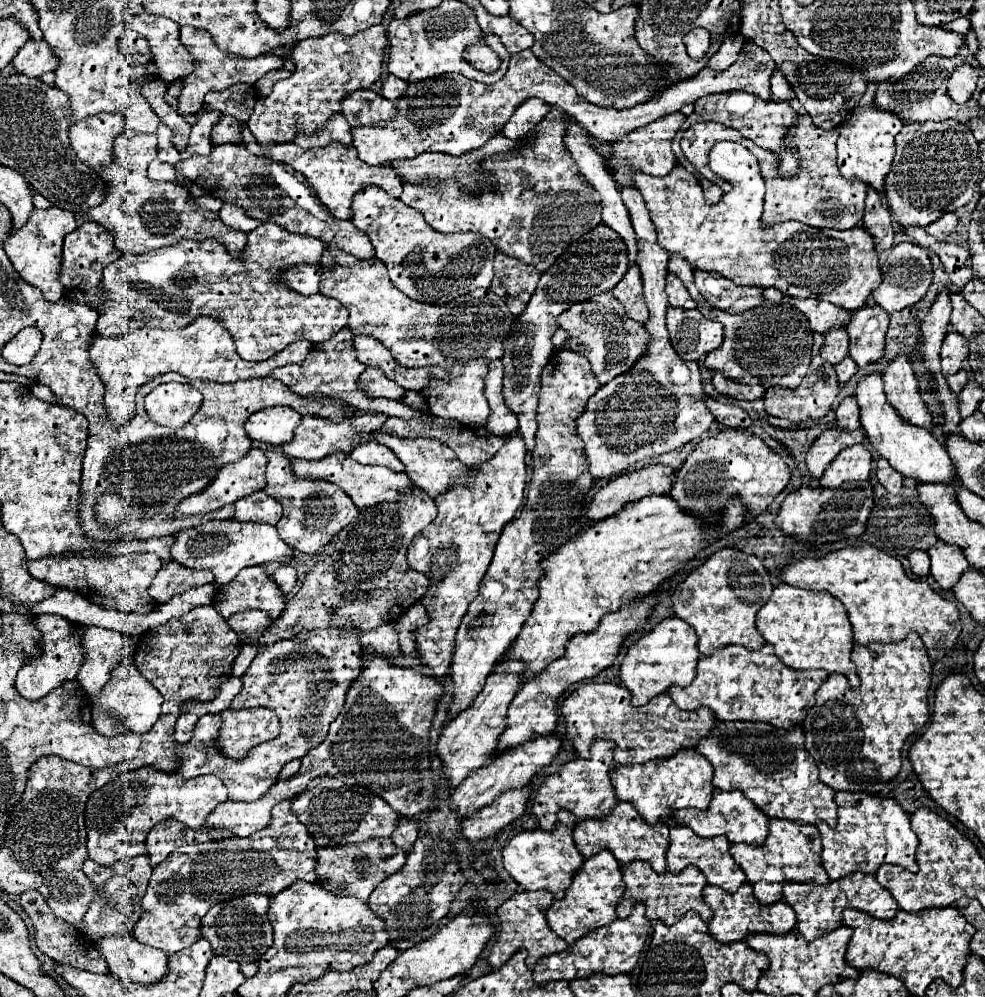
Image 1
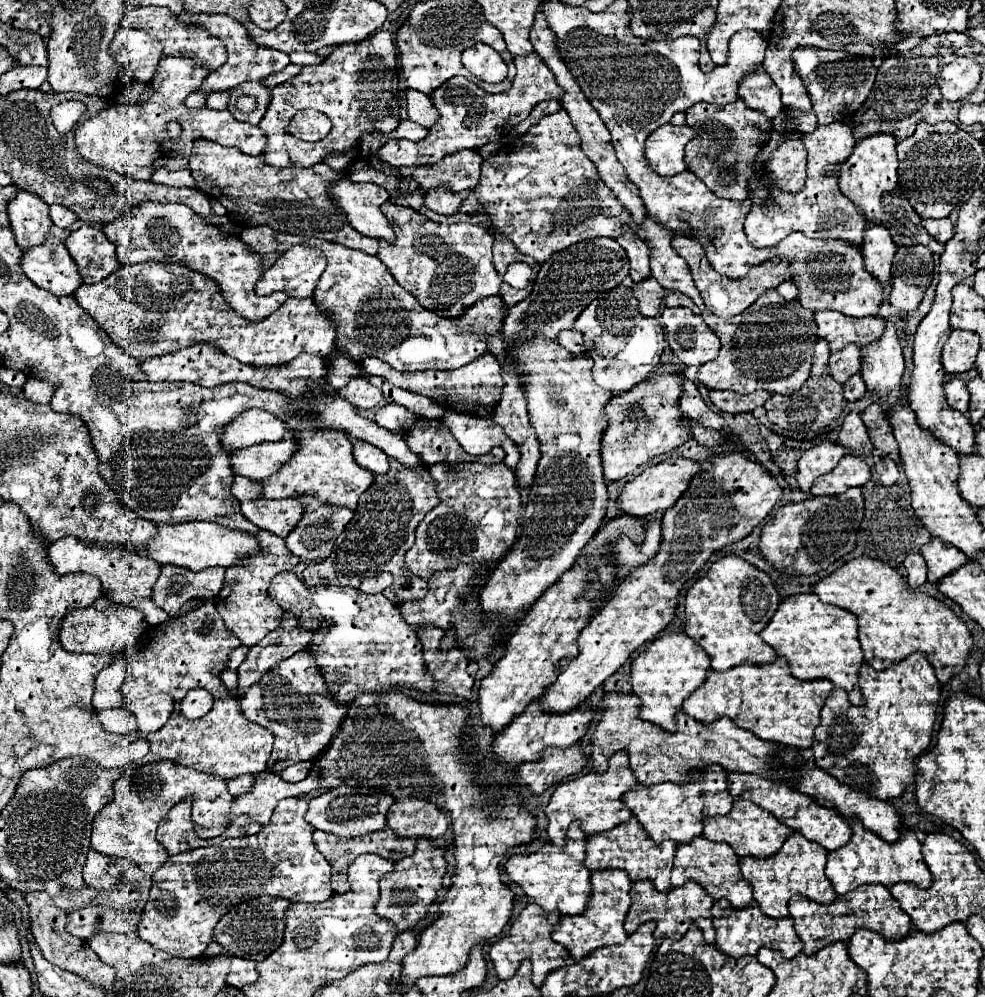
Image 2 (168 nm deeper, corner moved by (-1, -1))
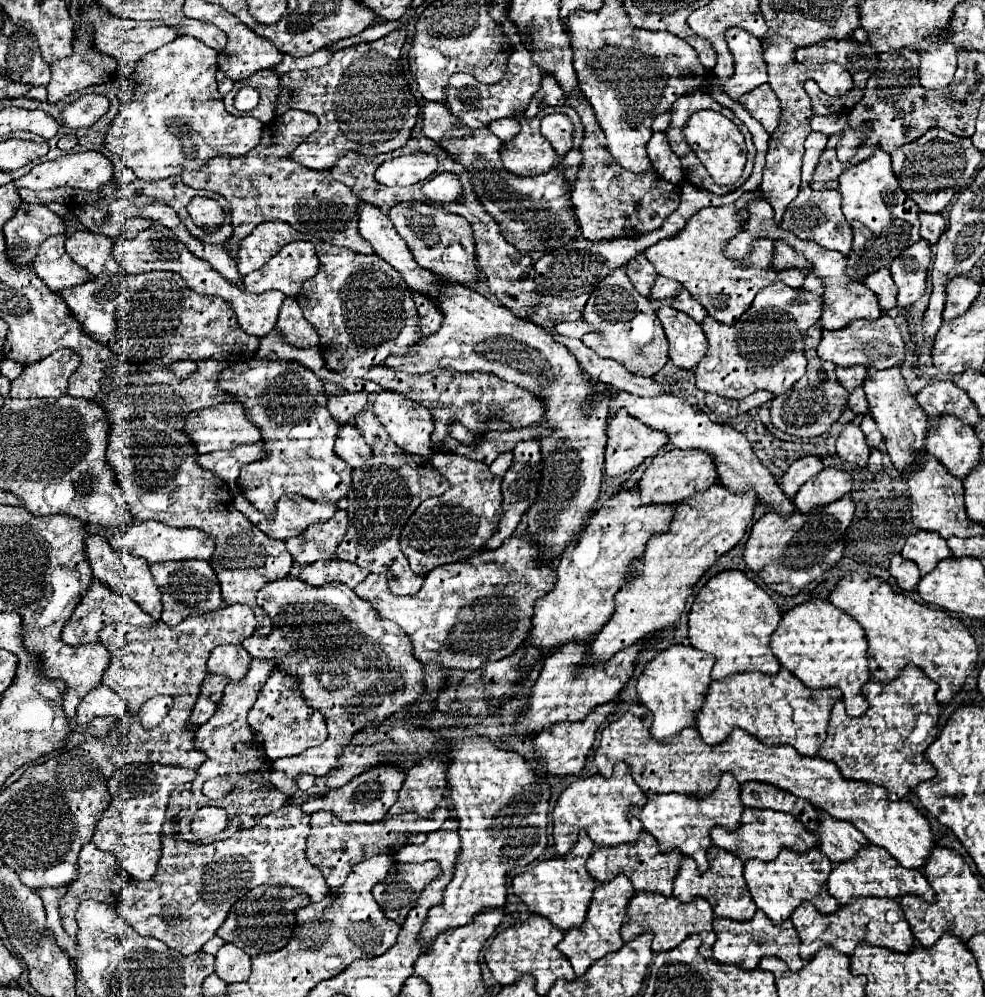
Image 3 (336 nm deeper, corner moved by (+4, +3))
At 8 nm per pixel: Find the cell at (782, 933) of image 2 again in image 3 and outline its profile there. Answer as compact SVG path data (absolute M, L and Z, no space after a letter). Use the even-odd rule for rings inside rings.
M757 910L751 920L731 920L731 918L715 918L713 920L713 930L717 934L717 940L713 944L713 958L723 964L739 964L747 970L757 968L759 958L763 956L775 956L781 958L793 972L797 972L803 966L803 960L799 956L799 936L789 920L781 924L773 924L767 920L767 916Z

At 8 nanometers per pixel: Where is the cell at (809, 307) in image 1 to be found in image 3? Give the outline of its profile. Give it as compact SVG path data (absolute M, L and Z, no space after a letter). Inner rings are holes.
M879 316L877 320L853 320L851 324L839 328L839 330L823 330L821 344L817 348L819 358L831 360L837 366L871 366L871 368L891 368L903 362L905 348L899 334L899 328L893 318Z

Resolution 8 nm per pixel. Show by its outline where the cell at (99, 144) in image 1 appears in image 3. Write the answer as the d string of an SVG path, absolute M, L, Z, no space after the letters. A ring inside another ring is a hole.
M177 36L167 46L147 54L139 70L121 88L121 110L109 124L103 146L117 154L141 180L157 180L183 170L197 170L213 156L243 156L259 144L263 124L251 116L227 114L215 82L217 52L191 36Z

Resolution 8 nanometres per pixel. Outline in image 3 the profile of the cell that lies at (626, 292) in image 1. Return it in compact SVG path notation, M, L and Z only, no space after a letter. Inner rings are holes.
M657 276L653 286L651 286L651 294L649 294L649 300L661 300L661 298L671 298L675 294L679 294L683 286L675 280L669 280L669 278L663 278L663 276Z

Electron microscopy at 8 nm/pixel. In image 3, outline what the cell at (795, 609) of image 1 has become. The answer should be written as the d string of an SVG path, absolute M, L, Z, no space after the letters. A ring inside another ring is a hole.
M809 600L783 614L777 630L771 634L771 650L791 674L795 674L809 688L837 686L843 692L843 702L849 716L861 716L867 710L867 700L861 694L863 682L869 680L867 668L867 640L863 628L831 606L827 600Z

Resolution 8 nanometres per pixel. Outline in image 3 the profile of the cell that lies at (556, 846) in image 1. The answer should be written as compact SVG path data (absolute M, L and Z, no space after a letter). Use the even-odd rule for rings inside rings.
M581 832L577 844L565 856L549 858L549 860L539 862L533 868L533 874L517 874L513 878L515 894L527 904L527 908L531 912L549 918L561 930L569 930L573 926L581 926L583 920L585 920L589 902L593 898L595 884L597 884L591 878L591 874L587 872L587 868L585 868L585 862L591 856L593 848L595 848L595 844L587 838L587 834Z

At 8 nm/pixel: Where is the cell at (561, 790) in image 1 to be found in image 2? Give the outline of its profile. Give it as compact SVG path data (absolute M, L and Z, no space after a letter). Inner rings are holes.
M618 752L610 758L610 768L606 774L596 774L590 772L586 776L578 776L572 782L564 782L560 786L556 786L550 804L546 806L546 816L548 816L548 836L552 840L552 844L560 846L566 840L566 832L568 826L574 820L580 820L582 824L582 832L586 836L594 836L594 834L602 834L606 830L616 828L622 822L628 822L632 818L632 812L628 810L628 806L624 806L622 796L626 790L632 790L632 786L636 786L636 776L632 774L630 766L628 766L628 754Z

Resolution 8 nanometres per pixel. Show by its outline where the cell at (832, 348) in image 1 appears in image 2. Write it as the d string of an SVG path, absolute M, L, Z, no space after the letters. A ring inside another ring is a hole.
M846 346L844 350L836 352L830 356L830 374L836 382L844 384L852 374L860 372L860 362L862 362L862 354L860 348L856 346Z

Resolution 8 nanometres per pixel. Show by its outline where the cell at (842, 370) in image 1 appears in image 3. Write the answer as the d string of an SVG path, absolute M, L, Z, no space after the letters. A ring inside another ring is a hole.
M855 388L849 398L847 398L847 406L855 412L855 414L867 414L869 412L869 406L867 406L867 400L865 400L865 394L861 388Z

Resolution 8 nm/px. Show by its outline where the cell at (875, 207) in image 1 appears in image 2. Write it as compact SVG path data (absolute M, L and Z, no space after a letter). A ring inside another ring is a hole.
M870 226L864 236L862 256L864 256L864 268L878 280L882 286L890 284L892 278L892 258L896 254L896 244L890 238L888 228L884 226Z

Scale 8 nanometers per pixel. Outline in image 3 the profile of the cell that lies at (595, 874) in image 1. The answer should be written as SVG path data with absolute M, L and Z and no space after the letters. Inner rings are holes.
M619 874L609 882L597 884L585 922L579 928L569 928L565 932L565 938L557 944L557 950L569 958L575 974L585 974L585 970L593 962L597 962L601 956L605 956L607 952L615 952L623 946L623 938L619 934L619 928L625 922L625 908L627 908L627 902L633 894L635 894L635 888L631 886L631 882L625 874Z

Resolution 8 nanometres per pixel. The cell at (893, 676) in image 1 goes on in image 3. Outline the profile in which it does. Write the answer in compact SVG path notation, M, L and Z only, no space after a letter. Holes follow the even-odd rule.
M915 664L905 666L899 676L887 684L869 680L863 686L863 696L869 702L867 712L859 718L851 718L845 710L831 710L827 738L817 756L837 764L845 778L883 786L887 798L901 800L919 782L935 776L935 768L923 756L939 732L939 704L935 692L935 682Z

